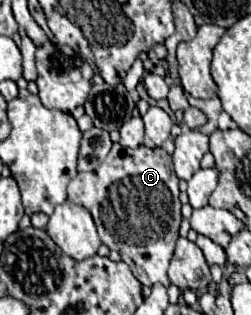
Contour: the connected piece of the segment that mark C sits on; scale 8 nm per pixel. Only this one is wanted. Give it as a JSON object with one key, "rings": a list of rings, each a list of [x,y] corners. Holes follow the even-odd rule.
{"rings":[[[113,144],[105,162],[91,172],[79,172],[67,190],[71,192],[75,204],[85,206],[91,212],[93,220],[103,220],[97,224],[101,242],[121,254],[121,260],[129,264],[129,268],[135,272],[135,278],[143,286],[153,286],[159,282],[169,288],[171,282],[167,278],[167,268],[173,256],[175,240],[179,238],[181,202],[179,178],[175,176],[171,156],[163,148],[139,146],[137,150],[129,150],[121,144]],[[119,190],[133,190],[133,204],[123,202]],[[161,212],[171,214],[171,242],[167,240],[167,244],[165,230],[157,230],[157,218]]]}

